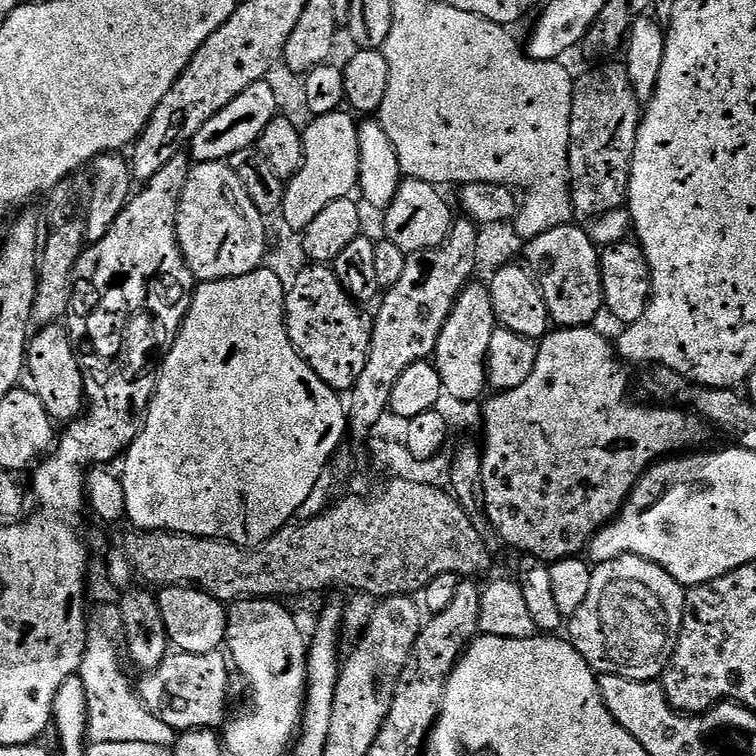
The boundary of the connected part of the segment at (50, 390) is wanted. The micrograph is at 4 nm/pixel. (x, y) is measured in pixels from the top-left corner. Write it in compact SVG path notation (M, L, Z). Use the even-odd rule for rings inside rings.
M40 330L31 337L28 345L27 375L32 375L31 391L46 406L48 415L53 421L72 422L85 411L86 397L84 394L84 375L80 369L80 358L76 354L75 343L64 332L50 332L54 330Z

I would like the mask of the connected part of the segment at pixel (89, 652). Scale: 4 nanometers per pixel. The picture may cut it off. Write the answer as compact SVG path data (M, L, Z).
M115 603L104 607L94 620L94 625L89 629L87 650L84 652L83 662L80 664L78 675L84 688L86 688L87 702L89 708L88 738L91 743L101 744L102 742L121 743L145 743L150 746L162 746L163 748L175 749L179 733L168 726L159 718L158 714L146 707L134 684L124 676L120 668L120 652L127 643L126 628L119 605Z

